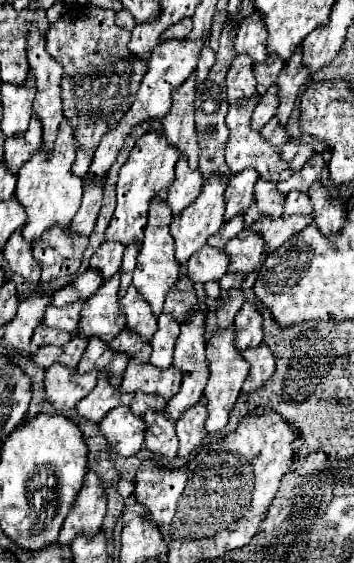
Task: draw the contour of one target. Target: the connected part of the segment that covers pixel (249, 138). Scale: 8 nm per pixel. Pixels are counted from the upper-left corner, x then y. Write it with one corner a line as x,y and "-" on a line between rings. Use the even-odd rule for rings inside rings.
254,94
250,98
242,98
242,102
230,104
228,118
226,118
226,124
230,128
230,140
226,144
226,164
230,166
230,170
234,174
242,172
244,168
256,168
258,174
260,174
260,178
272,180
272,182
280,182
280,180
292,176
290,164
282,160
280,150
274,148
274,146
270,146
270,142
260,134
260,130
250,128
250,118
252,118
254,106
258,104
258,98
260,98
260,94

